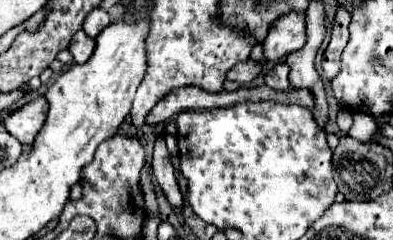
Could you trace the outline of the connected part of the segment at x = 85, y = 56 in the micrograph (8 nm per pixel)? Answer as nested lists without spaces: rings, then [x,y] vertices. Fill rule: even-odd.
[[[79,30],[79,32],[71,38],[69,50],[71,50],[75,62],[77,62],[77,64],[83,64],[83,62],[87,62],[87,60],[93,56],[95,40],[91,40],[83,30]]]

